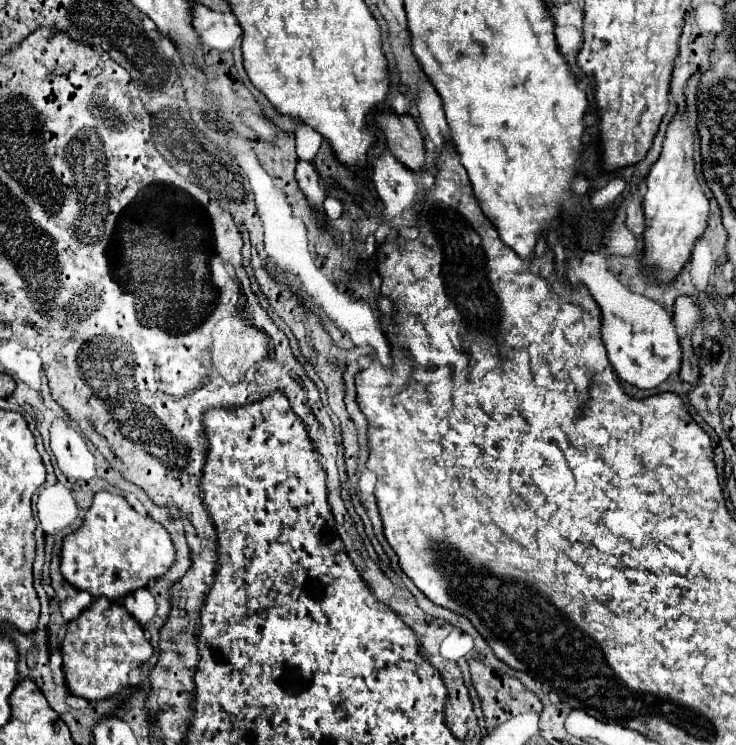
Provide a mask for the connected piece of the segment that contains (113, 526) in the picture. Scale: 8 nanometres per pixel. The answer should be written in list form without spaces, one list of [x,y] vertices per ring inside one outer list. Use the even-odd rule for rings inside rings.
[[[98,492],[94,496],[90,510],[86,512],[84,524],[76,532],[64,538],[60,572],[72,586],[76,586],[78,590],[90,592],[94,598],[106,596],[108,600],[118,600],[130,594],[132,590],[146,588],[150,582],[164,576],[174,566],[174,562],[176,562],[176,548],[172,544],[168,530],[162,524],[158,524],[150,516],[138,514],[120,494]]]

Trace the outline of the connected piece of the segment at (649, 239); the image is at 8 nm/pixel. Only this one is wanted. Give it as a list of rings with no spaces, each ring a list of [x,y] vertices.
[[[686,108],[680,110],[666,128],[666,138],[662,144],[660,158],[648,172],[644,194],[644,264],[658,268],[658,278],[662,282],[674,280],[674,276],[684,268],[694,250],[694,242],[702,236],[708,226],[710,202],[696,178],[694,168],[694,132],[688,124]]]

